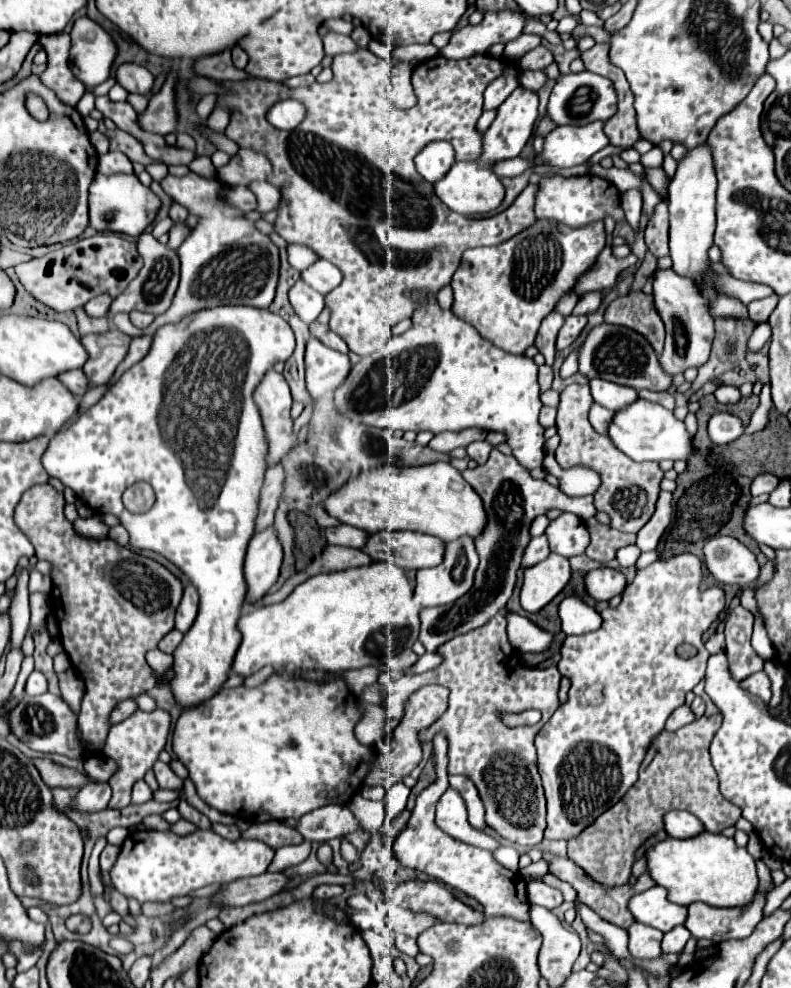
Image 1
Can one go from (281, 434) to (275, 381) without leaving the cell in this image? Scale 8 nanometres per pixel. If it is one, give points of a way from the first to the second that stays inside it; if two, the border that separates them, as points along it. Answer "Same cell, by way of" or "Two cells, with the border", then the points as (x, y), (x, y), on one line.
Same cell, by way of (273, 409)

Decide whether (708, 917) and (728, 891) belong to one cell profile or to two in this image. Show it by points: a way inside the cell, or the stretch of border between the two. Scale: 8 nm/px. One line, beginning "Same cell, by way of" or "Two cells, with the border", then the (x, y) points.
Two cells, with the border (687, 908), (696, 902), (712, 905), (714, 908), (741, 908), (743, 905), (752, 903), (757, 894), (759, 884), (756, 860)

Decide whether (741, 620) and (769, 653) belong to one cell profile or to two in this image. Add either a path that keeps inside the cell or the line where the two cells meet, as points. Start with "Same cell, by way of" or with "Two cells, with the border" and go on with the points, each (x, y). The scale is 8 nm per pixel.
Two cells, with the border (755, 615), (755, 626), (752, 630), (752, 646), (753, 649), (764, 660)

